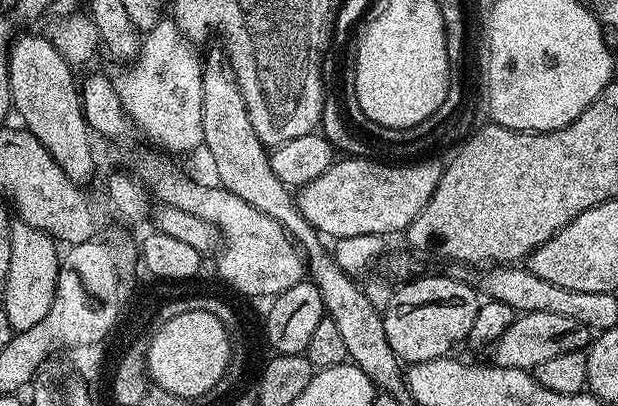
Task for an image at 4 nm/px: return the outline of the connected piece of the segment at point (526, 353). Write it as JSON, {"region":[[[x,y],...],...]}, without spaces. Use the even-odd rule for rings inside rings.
{"region":[[[557,312],[520,313],[493,343],[493,362],[494,365],[505,368],[534,371],[541,364],[545,364],[545,360],[553,360],[565,352],[582,351],[592,338],[593,331],[590,326],[577,324],[577,320],[568,320],[566,316],[557,316]]]}

